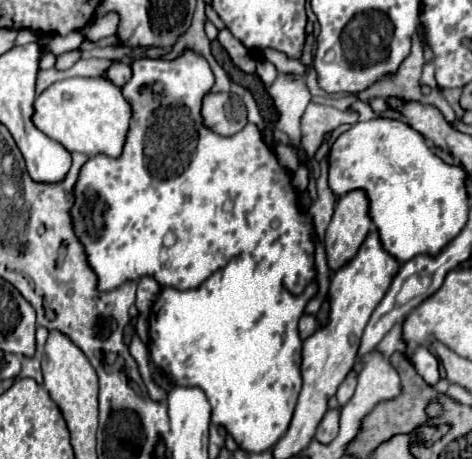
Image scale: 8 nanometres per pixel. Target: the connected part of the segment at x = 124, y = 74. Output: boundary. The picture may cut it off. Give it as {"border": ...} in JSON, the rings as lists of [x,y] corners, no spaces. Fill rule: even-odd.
{"border":[[[111,62],[111,66],[103,72],[103,78],[113,82],[115,86],[123,86],[131,76],[131,68],[127,64],[121,64],[121,62]]]}

